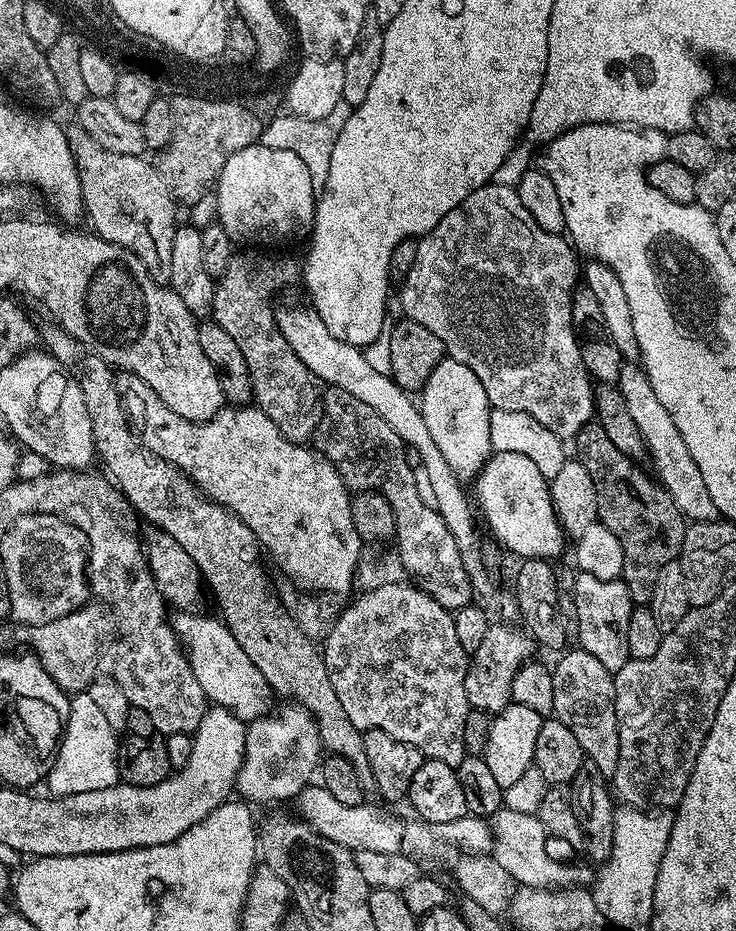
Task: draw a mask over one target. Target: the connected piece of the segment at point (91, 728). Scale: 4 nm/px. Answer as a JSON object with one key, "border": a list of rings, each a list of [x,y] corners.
{"border":[[[87,690],[75,693],[68,701],[68,721],[64,724],[64,735],[56,750],[56,761],[46,777],[47,791],[53,797],[69,796],[86,794],[86,790],[106,790],[106,786],[117,784],[120,766],[112,739],[112,727],[106,722],[102,709],[94,703],[94,698],[90,698]]]}

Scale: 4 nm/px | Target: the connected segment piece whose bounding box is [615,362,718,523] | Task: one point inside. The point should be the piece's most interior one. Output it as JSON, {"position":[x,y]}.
{"position":[678,473]}

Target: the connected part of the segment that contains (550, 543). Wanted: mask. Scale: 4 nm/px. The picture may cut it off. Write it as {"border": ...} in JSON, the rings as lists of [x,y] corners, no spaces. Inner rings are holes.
{"border":[[[509,452],[492,454],[476,476],[474,486],[476,496],[480,499],[479,515],[484,515],[489,530],[516,555],[516,558],[553,558],[552,556],[558,555],[563,550],[566,533],[561,528],[552,505],[552,495],[548,489],[549,481],[544,479],[538,466],[530,462],[530,458],[522,458],[522,454]]]}

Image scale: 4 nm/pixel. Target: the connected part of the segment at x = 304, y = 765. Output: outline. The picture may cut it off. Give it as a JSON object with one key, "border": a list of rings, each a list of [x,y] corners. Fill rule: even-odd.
{"border":[[[281,704],[284,705],[280,709],[275,709],[276,716],[259,716],[246,727],[246,750],[235,791],[241,792],[245,796],[241,797],[253,805],[272,804],[275,800],[291,801],[313,783],[322,763],[322,745],[314,718],[300,704]]]}

